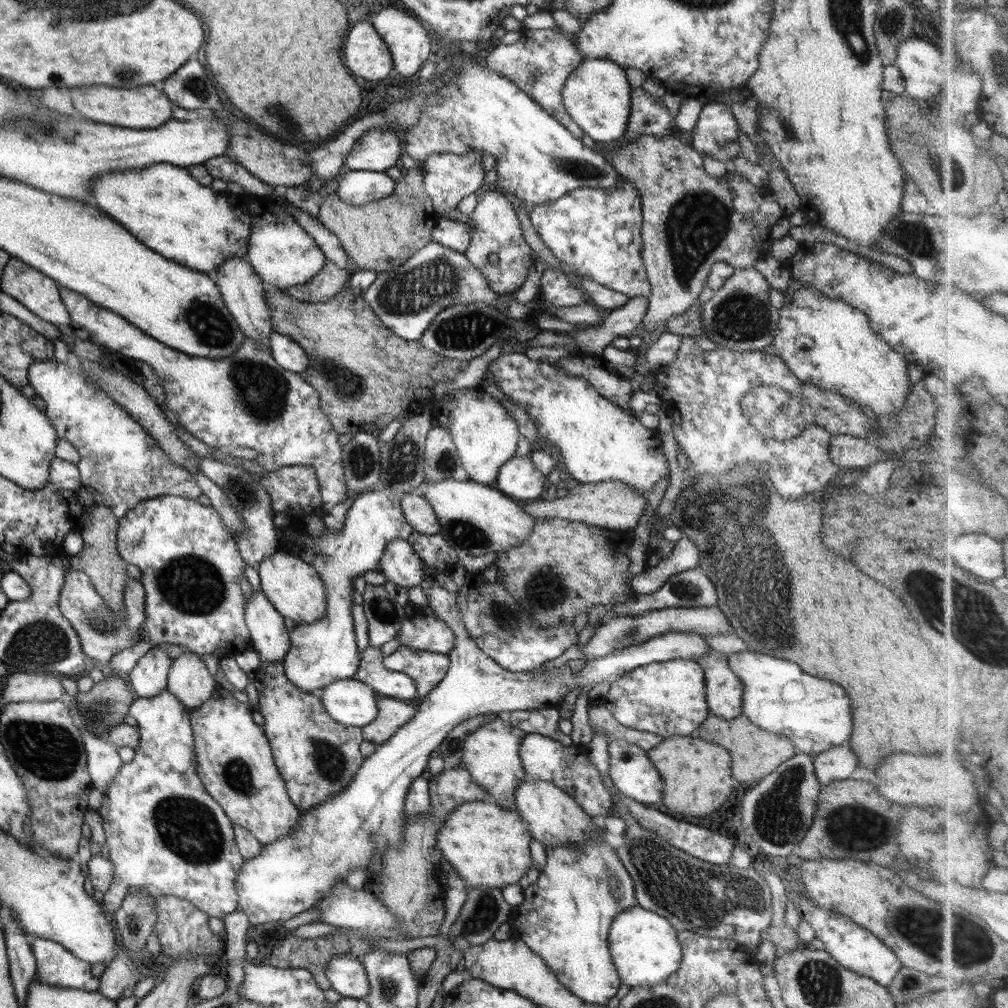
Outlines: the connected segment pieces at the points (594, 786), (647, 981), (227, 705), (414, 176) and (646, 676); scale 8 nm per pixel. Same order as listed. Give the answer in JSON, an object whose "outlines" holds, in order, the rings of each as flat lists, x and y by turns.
{"outlines":[[[527,733,519,748,522,766,531,779,547,780,564,789,591,817,615,811,613,795,602,782,599,770,587,757,587,749,572,744,566,746,548,736]],[[640,906,626,908,615,916,608,933,610,956,621,982,630,988,662,985,674,975,682,961,682,947,677,929,670,921]],[[217,682,212,698,193,708,189,717,195,742,196,770,206,792,220,804,233,823,246,828,264,846,288,837,288,833,296,829,302,811,289,797,284,779,275,765,269,738,266,738,263,726,254,722,252,713,248,704,238,701]],[[408,170,397,181,394,192,384,198,366,204,346,204,336,193,320,199,317,219,339,239,344,252,354,262,357,270,386,272,404,264,415,252,432,241,432,229,441,215,434,212,434,205,425,191,423,173,420,170]],[[668,660,634,668,611,684,604,701,620,724,665,739,695,736,697,728,710,715,705,699,704,671,696,660]]]}

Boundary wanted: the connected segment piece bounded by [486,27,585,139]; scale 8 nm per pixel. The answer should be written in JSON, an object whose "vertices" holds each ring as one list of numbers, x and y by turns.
{"vertices":[[523,27,520,38,513,44,500,43,486,56,486,64,492,72,511,80,520,90,528,93,546,112,551,113,576,138,581,139,585,132,567,113,563,105,561,90,570,73,584,60,577,51,574,39,559,28,530,30]]}

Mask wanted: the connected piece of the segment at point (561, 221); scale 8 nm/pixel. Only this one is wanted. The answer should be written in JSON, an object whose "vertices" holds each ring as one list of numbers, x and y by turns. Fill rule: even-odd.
{"vertices":[[620,177,615,187,576,188,558,200,534,204,528,213,540,238,562,264,570,265,582,276,610,290,622,292,628,298,650,298,651,286,641,255,641,200,633,182],[618,228,630,230,632,242,620,242,613,238]]}

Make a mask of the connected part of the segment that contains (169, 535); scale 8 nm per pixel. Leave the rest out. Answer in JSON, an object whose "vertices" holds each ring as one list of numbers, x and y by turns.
{"vertices":[[160,496,141,500,118,519,119,555,128,565,133,564,140,569,139,581,145,590,146,616,140,631,143,638,116,654,105,667,105,671,115,676,127,677,141,656,162,643,179,644,195,654,211,654,220,659,252,648,250,632,245,624,247,600,239,583,240,576,244,573,245,560,239,553,237,539,232,536,232,532,226,530,220,513,215,508,202,505,198,500]]}

